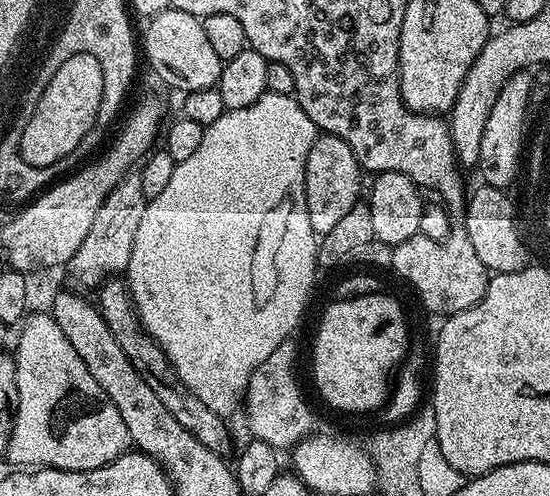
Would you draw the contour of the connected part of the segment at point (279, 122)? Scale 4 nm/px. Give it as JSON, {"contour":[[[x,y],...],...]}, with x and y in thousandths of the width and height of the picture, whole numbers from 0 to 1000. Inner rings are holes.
{"contour":[[[484,183],[456,214],[420,218],[398,238],[398,246],[378,252],[369,270],[369,294],[340,319],[340,327],[318,335],[311,367],[296,381],[289,399],[269,405],[260,423],[260,448],[253,448],[253,472],[245,472],[245,496],[231,542],[235,589],[242,595],[242,615],[249,619],[249,639],[256,645],[275,683],[304,714],[315,744],[325,754],[329,772],[369,802],[375,819],[404,835],[418,835],[440,821],[445,788],[453,782],[456,754],[500,714],[500,706],[518,685],[527,683],[533,667],[555,637],[555,619],[569,597],[569,571],[580,550],[580,470],[565,456],[565,431],[558,431],[555,397],[555,321],[565,310],[565,294],[576,284],[580,262],[565,238],[544,214],[538,192],[500,190]]]}

